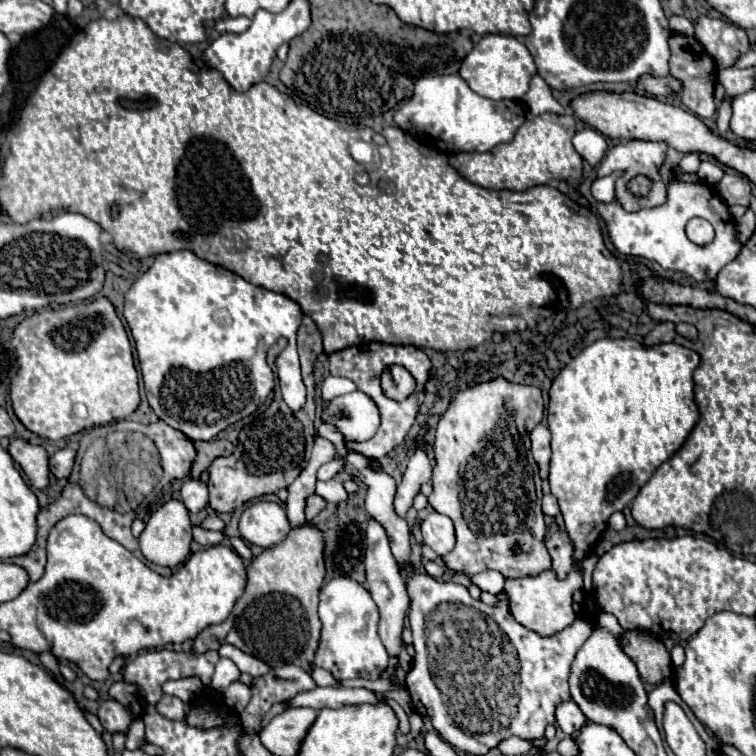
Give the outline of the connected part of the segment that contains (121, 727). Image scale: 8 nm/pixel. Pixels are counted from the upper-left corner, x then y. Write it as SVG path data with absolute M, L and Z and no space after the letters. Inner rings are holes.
M106 700L98 710L98 718L110 734L128 734L130 724L134 720L134 712L118 700Z

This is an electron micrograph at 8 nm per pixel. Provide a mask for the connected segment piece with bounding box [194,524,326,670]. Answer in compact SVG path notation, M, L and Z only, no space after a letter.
M312 524L292 528L284 542L260 552L252 560L244 594L234 604L230 618L202 630L194 640L194 652L218 650L226 642L264 660L270 668L276 668L278 662L290 662L310 670L320 640L318 592L324 576L324 532Z

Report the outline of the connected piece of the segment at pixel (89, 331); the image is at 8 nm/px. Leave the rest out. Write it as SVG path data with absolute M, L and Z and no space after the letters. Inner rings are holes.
M92 298L88 304L72 304L62 310L34 312L16 326L12 346L16 348L20 370L12 380L10 402L18 420L42 438L62 440L80 430L104 426L110 420L124 420L140 404L132 346L108 298Z

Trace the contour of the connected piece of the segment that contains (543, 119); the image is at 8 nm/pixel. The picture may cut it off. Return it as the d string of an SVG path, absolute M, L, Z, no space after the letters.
M568 114L528 116L510 144L498 144L496 150L486 154L452 154L448 162L468 182L490 190L528 190L538 184L548 184L550 180L578 182L582 176L582 156L572 146L574 134L576 120Z

